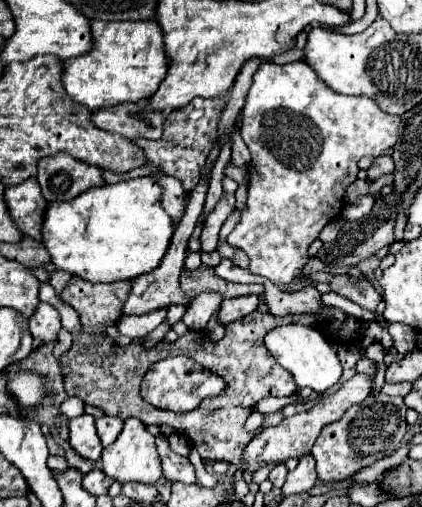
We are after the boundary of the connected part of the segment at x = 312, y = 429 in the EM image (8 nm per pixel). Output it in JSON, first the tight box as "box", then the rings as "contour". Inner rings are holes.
{"box":[240,374,372,476],"contour":[[[356,374],[352,376],[338,392],[326,396],[320,404],[312,406],[310,410],[306,412],[300,412],[300,414],[294,414],[290,418],[284,418],[278,426],[272,426],[272,428],[264,428],[260,434],[256,434],[252,438],[252,442],[248,444],[248,448],[244,448],[244,468],[240,470],[242,476],[246,472],[258,472],[260,468],[264,466],[270,466],[270,464],[284,464],[288,458],[302,458],[306,454],[310,454],[316,438],[320,436],[322,428],[326,424],[332,424],[336,420],[342,418],[342,414],[354,406],[354,404],[360,404],[368,394],[370,394],[370,386],[372,382],[368,380],[368,376],[364,374]]]}

